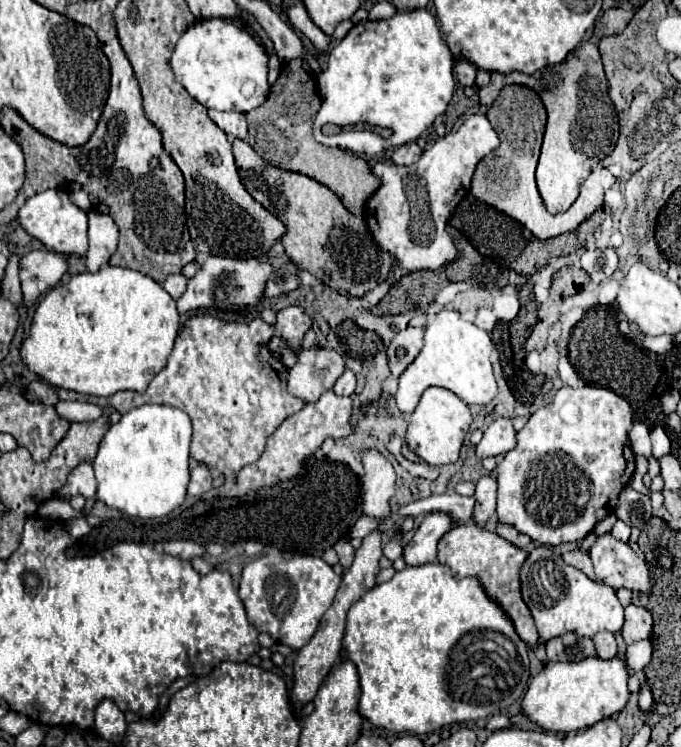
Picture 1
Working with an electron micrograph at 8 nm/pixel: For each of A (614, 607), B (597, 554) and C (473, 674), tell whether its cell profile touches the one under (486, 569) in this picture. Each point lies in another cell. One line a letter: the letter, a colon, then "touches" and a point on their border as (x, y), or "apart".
A: touches (523, 599)
B: apart
C: touches (489, 598)

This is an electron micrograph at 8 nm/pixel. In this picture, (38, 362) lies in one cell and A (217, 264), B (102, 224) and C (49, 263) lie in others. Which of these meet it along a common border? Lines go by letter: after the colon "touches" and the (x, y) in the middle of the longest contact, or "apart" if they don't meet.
A: touches (176, 307)
B: touches (97, 270)
C: touches (49, 289)

